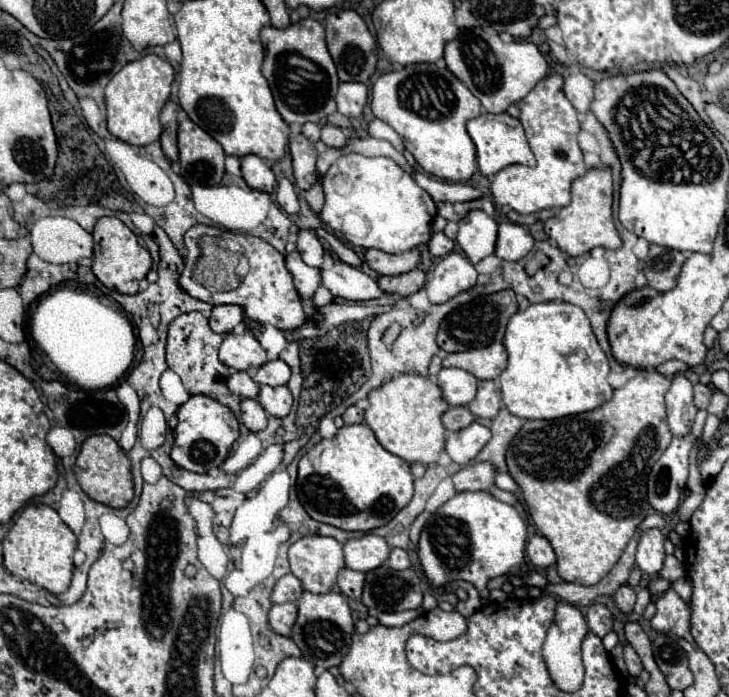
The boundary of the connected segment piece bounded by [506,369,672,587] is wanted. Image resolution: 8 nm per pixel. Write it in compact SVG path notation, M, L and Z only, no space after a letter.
M656 369L640 371L624 387L616 389L612 399L602 407L554 421L526 421L510 443L506 453L510 475L524 491L536 527L554 547L558 555L558 575L564 581L586 587L596 585L618 563L622 551L638 529L638 523L650 513L646 479L650 467L672 441L666 421L666 387L670 387L670 379Z

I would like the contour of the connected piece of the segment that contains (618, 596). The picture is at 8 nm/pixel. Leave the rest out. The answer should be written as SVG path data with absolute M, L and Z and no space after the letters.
M622 585L622 587L614 593L614 603L616 603L616 607L618 607L620 611L632 613L634 603L636 603L636 593L634 593L634 589L628 587L628 585Z

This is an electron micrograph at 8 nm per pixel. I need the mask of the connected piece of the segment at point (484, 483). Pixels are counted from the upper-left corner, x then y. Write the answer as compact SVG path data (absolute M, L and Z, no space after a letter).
M484 461L460 469L452 479L458 491L490 491L494 487L496 475L498 475L496 467Z

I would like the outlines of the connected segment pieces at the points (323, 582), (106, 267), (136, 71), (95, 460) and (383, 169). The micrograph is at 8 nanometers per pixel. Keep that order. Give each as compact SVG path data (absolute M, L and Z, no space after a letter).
M306 535L288 549L290 571L310 593L326 593L336 585L336 575L344 567L342 545L332 537Z
M102 217L98 219L94 231L94 275L112 291L124 295L136 295L140 281L148 275L152 267L152 257L146 247L138 243L138 237L116 217Z
M150 53L144 55L138 61L132 61L118 71L118 77L112 77L104 99L106 99L106 121L108 121L108 131L130 145L150 145L156 141L162 133L162 125L158 121L160 111L164 103L170 97L170 85L174 81L174 69L166 59L160 59L158 55Z
M92 435L82 443L74 463L74 475L90 499L104 503L108 507L122 509L134 497L130 459L110 435Z
M342 155L324 175L322 189L326 195L324 209L320 211L322 221L330 229L340 231L354 247L404 253L430 239L430 225L436 217L434 201L388 157Z

